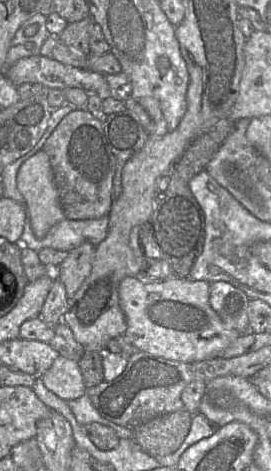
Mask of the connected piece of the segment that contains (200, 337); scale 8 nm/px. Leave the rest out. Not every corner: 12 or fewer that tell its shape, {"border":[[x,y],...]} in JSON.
{"border":[[125,277],[124,336],[180,362],[218,358],[242,335],[210,283]]}

